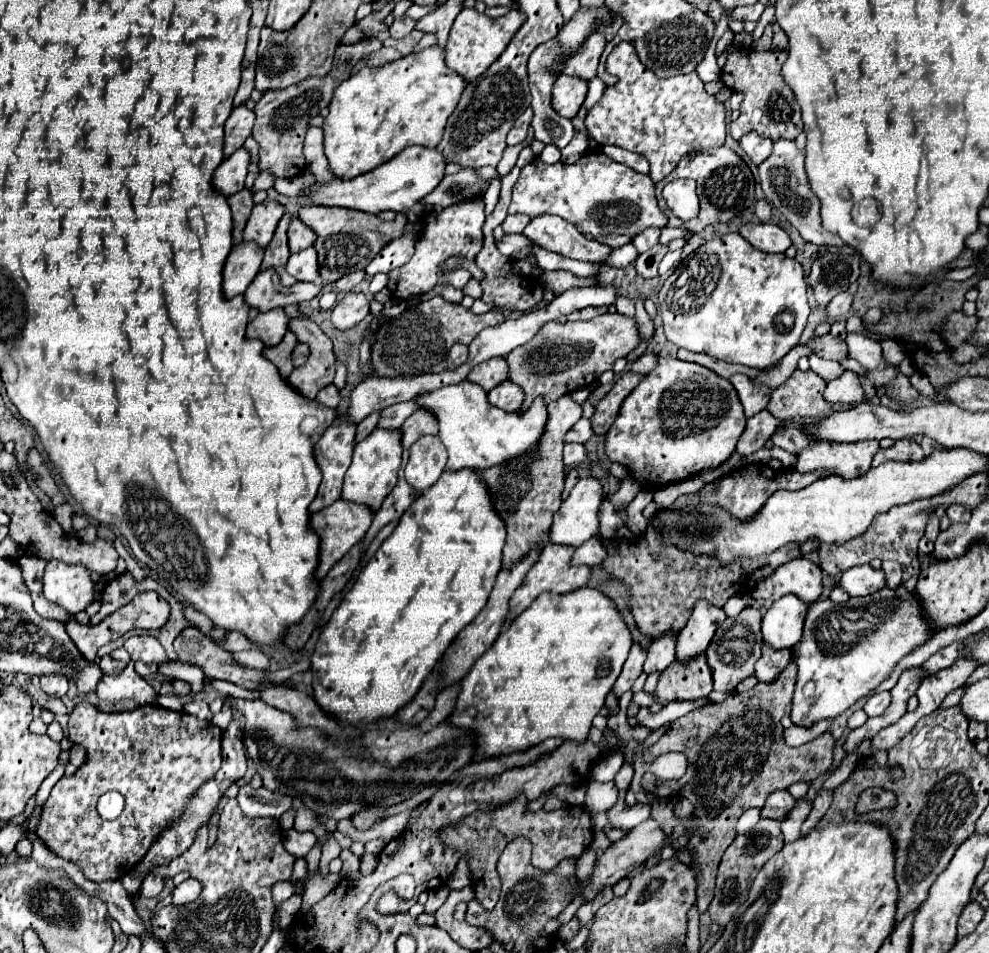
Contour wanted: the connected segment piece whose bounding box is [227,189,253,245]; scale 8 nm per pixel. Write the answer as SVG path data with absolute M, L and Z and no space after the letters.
M249 189L239 191L237 195L227 199L229 207L231 207L231 215L233 215L233 245L239 245L241 239L241 231L247 223L247 217L253 209L253 193Z

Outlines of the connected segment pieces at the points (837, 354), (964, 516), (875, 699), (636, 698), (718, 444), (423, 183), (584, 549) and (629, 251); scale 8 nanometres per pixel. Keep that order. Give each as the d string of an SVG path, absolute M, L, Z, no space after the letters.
M831 333L829 335L823 335L819 339L815 339L811 343L811 347L815 349L815 353L823 359L833 359L833 361L843 361L847 355L849 355L849 349L847 349L847 343L841 341L841 339L835 339Z
M955 503L955 505L951 505L949 509L947 509L947 515L949 515L949 519L951 521L969 521L971 519L971 511L965 507L965 505L959 505L959 503Z
M889 691L883 693L875 693L867 699L867 703L863 705L863 711L867 713L867 717L877 717L881 715L885 709L889 707Z
M640 691L639 693L633 694L632 700L640 707L647 707L651 713L657 713L663 709L663 706L659 705L655 701L653 694L648 694L644 691Z
M659 357L657 367L647 373L641 383L625 397L619 415L605 435L605 455L609 461L625 465L641 489L657 491L669 483L691 479L703 469L715 469L725 463L735 453L735 445L743 429L743 407L737 399L737 391L733 391L733 385L727 379L713 375L709 369L695 363Z
M407 147L397 157L389 159L387 163L351 181L345 181L345 179L331 179L327 183L315 181L311 187L303 189L303 197L311 199L313 205L347 207L347 209L357 209L371 215L379 215L381 211L407 213L407 209L413 203L421 201L439 185L439 181L443 179L443 169L445 169L445 159L441 159L441 155L437 155L435 149Z
M593 537L591 541L585 541L581 547L575 549L573 557L571 557L571 565L599 565L605 559L605 549L601 545L601 537Z
M627 243L625 247L619 247L619 249L613 249L609 253L607 259L601 261L601 265L607 265L607 267L615 267L615 269L621 269L621 267L627 267L631 265L635 259L639 257L637 249L633 243Z

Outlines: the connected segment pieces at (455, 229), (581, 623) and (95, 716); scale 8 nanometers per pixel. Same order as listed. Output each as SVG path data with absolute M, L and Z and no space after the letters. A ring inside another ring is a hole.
M479 199L477 203L459 203L457 207L447 207L441 213L435 213L431 223L425 225L423 235L415 243L413 257L389 271L389 283L387 289L391 291L393 299L405 301L415 295L427 293L437 283L451 283L457 289L463 289L467 281L471 279L471 273L466 270L453 270L450 273L443 273L443 263L449 257L463 257L463 259L475 259L475 255L481 249L481 225L485 221L485 207Z
M583 587L565 595L541 593L461 679L457 703L447 721L469 729L477 739L477 749L489 759L527 751L549 737L585 743L591 721L605 705L605 697L619 677L629 649L631 633L627 625L613 603L599 591Z
M79 701L69 715L69 739L87 749L87 761L75 771L75 775L61 777L55 783L43 805L37 837L55 855L79 863L85 875L93 881L121 879L127 871L135 869L159 833L181 815L193 791L213 777L221 763L221 735L223 731L209 721L199 721L183 711L169 711L159 705L141 705L123 713L103 713L93 703ZM107 791L119 791L125 797L121 817L115 821L101 819L95 809L99 797Z

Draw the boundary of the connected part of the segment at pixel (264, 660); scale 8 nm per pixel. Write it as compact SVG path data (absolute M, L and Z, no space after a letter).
M249 649L249 651L241 651L241 653L233 653L233 659L245 667L253 669L268 670L269 659L268 657L257 649Z

